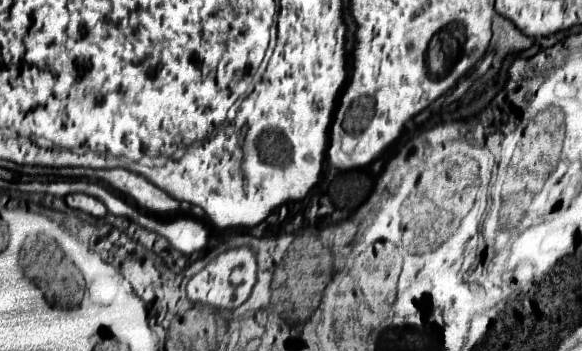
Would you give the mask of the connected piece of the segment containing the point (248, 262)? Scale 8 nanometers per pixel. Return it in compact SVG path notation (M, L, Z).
M250 248L228 250L228 252L220 254L218 258L214 258L204 270L200 270L188 282L188 298L192 302L202 302L202 304L210 304L216 308L224 308L224 310L234 310L248 300L248 296L256 284L256 270L258 270L256 258Z

